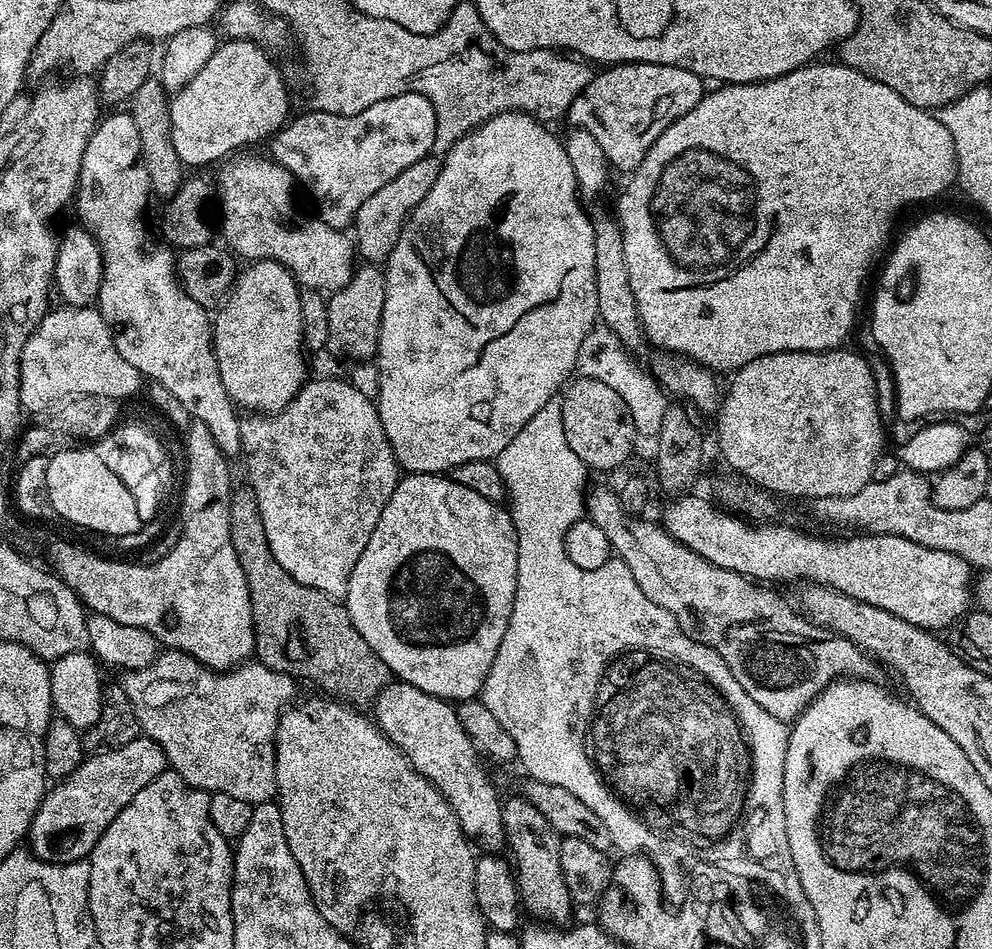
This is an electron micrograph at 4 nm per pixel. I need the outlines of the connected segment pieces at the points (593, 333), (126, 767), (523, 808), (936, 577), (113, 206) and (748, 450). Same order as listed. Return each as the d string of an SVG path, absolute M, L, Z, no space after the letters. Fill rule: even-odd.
M598 322L589 330L586 338L582 338L582 346L578 346L576 367L580 376L589 376L598 382L603 382L605 386L610 386L610 390L615 390L618 398L626 402L637 433L641 437L655 438L660 434L662 418L670 407L670 400L652 373L641 365L640 369L631 359L635 360L618 338L618 334L614 334L614 330Z
M143 734L121 748L106 748L89 755L80 763L78 770L45 791L44 800L32 819L31 851L40 858L54 857L57 864L87 860L106 826L110 826L110 822L130 806L134 794L138 794L142 786L158 778L158 774L168 767L162 746Z
M516 794L503 801L502 822L504 823L504 839L507 851L512 851L516 888L520 892L520 902L525 913L532 918L539 918L552 926L564 926L569 923L574 903L566 881L562 876L562 865L559 857L561 835L555 832L542 818L542 810L534 807L523 795Z
M680 494L669 499L672 501L664 508L662 527L678 542L682 542L702 558L714 562L714 566L722 566L740 576L747 576L757 582L781 580L784 584L792 584L795 580L804 580L800 582L826 584L850 598L858 598L858 602L890 610L890 614L898 614L898 618L906 618L906 622L929 630L951 628L969 611L973 603L974 568L958 554L927 548L901 536L852 534L849 535L852 536L849 540L827 540L824 536L811 536L808 532L799 532L788 524L755 524L717 506L711 499L708 501L700 496L688 495L692 494Z
M116 110L113 116L105 115L103 119L99 121L99 124L92 131L92 137L83 145L82 148L82 166L80 167L80 183L78 185L78 195L75 197L74 205L76 204L76 208L80 211L80 220L79 223L83 225L83 227L87 228L89 232L91 232L93 239L96 240L96 244L100 248L100 253L102 254L102 258L104 259L104 273L102 274L102 282L100 283L100 294L98 297L98 311L101 312L104 316L104 320L108 323L108 327L111 328L113 336L116 338L116 349L118 350L118 354L122 354L122 358L126 358L126 362L130 362L130 366L134 366L134 370L138 370L141 374L141 377L147 378L149 376L149 381L152 384L160 384L166 390L168 390L171 394L174 394L175 397L179 399L186 406L192 420L201 420L202 422L206 422L206 426L210 426L210 434L214 434L214 442L218 442L218 446L224 451L224 455L229 458L235 458L235 456L239 457L241 455L242 449L240 447L240 421L241 417L238 415L237 409L234 407L231 398L228 396L228 391L226 390L226 386L222 386L222 374L218 370L218 362L216 361L216 353L212 351L212 325L213 321L210 319L210 312L205 305L199 304L198 302L194 302L194 298L190 298L190 294L186 294L186 290L181 288L180 281L176 279L176 266L174 263L173 253L168 253L167 247L164 248L144 248L144 207L148 204L148 190L150 191L150 183L149 178L142 171L141 168L141 152L140 152L140 144L139 144L139 136L138 136L138 126L134 126L134 118L132 117L131 111L124 110L124 112L118 112L122 110Z
M833 350L830 352L775 352L766 354L762 358L754 358L746 366L737 368L731 377L732 385L727 385L720 401L720 410L715 413L716 440L720 443L720 452L724 460L729 464L733 473L739 474L745 480L751 480L753 484L764 488L777 497L801 496L805 502L811 502L818 498L830 498L831 496L845 496L862 490L872 481L874 462L878 462L880 453L886 448L886 424L880 419L879 398L876 396L874 375L868 365L867 359L856 352L844 352L845 350Z

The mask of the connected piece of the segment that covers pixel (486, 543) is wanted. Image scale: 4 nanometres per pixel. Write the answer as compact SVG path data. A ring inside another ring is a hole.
M431 472L401 475L390 502L382 506L376 532L370 534L362 558L358 558L350 574L346 607L358 634L386 662L397 681L418 686L418 690L449 702L471 700L483 693L486 674L494 666L494 654L502 646L502 634L506 634L514 610L518 578L518 534L511 511L500 507L504 506L474 494L457 480ZM388 528L394 539L404 536L412 551L409 562L416 564L420 560L420 580L412 576L408 564L380 564L380 548L388 544Z

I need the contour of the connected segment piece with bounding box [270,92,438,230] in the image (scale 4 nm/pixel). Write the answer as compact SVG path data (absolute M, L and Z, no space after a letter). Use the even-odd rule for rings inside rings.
M403 92L382 102L365 103L352 116L340 116L333 110L308 110L297 120L289 119L271 137L270 156L312 195L320 211L319 220L344 230L355 221L358 206L370 194L385 188L402 170L435 149L436 136L436 107L432 101L417 92Z

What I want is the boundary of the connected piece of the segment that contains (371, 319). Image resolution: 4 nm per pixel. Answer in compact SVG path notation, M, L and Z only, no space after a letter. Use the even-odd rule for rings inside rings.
M361 263L350 282L327 297L329 312L329 349L349 356L352 362L368 362L375 357L380 341L380 323L384 309L384 274L377 265Z

